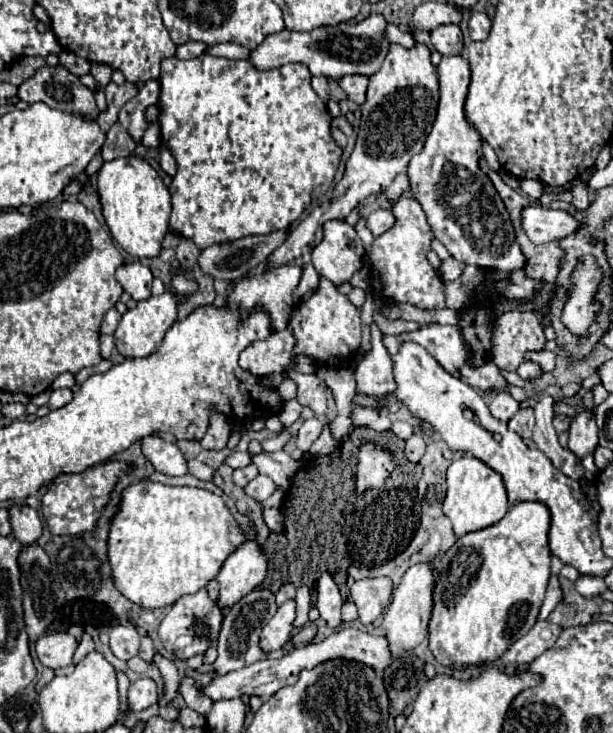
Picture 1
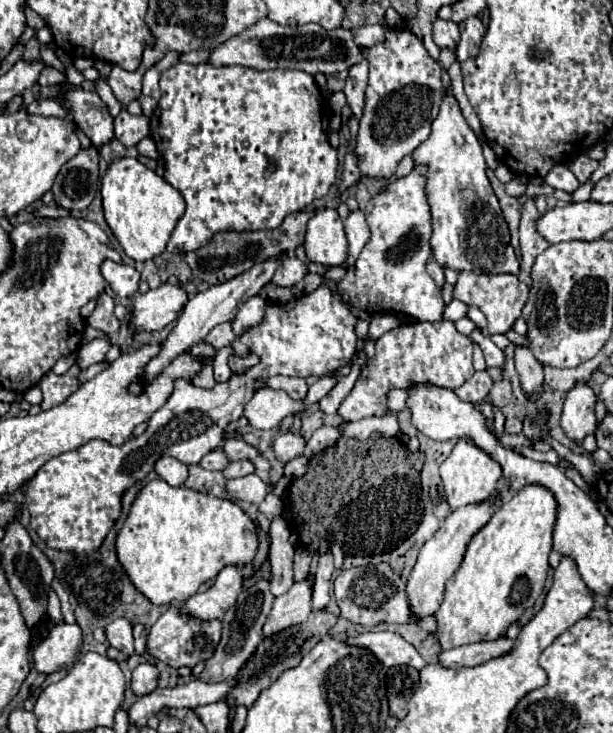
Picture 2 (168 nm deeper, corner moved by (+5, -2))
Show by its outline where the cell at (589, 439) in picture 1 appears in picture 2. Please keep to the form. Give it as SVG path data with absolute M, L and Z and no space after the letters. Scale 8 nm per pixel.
M578 381L566 393L562 429L566 431L566 435L570 439L582 441L588 433L594 433L594 429L596 429L594 405L596 405L596 393L584 381Z

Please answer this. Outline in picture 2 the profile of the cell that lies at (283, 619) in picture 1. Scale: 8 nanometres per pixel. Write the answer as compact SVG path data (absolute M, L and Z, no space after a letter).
M312 579L296 581L288 593L274 599L274 607L264 623L264 637L274 635L286 627L300 625L312 611Z

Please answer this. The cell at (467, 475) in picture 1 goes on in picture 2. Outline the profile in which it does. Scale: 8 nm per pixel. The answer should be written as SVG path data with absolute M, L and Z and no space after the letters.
M460 439L452 453L448 455L448 459L440 465L440 475L446 487L446 497L452 509L464 507L468 503L480 503L484 499L488 499L490 495L500 491L502 485L502 467L500 463L496 463L486 451L480 451L480 447L476 447L470 439Z

